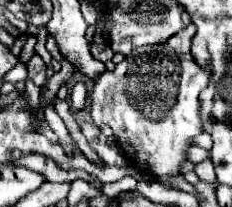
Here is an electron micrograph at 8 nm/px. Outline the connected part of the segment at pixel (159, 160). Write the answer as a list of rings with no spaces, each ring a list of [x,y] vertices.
[[[195,25],[181,29],[175,37],[159,45],[133,49],[113,71],[103,71],[95,81],[89,93],[91,99],[91,117],[95,125],[109,125],[117,139],[117,147],[129,161],[129,167],[151,173],[165,189],[173,189],[169,183],[171,177],[181,177],[181,167],[187,161],[187,151],[193,145],[193,137],[203,133],[201,111],[199,111],[199,93],[209,83],[209,73],[199,69],[191,57],[191,37],[195,35]]]

